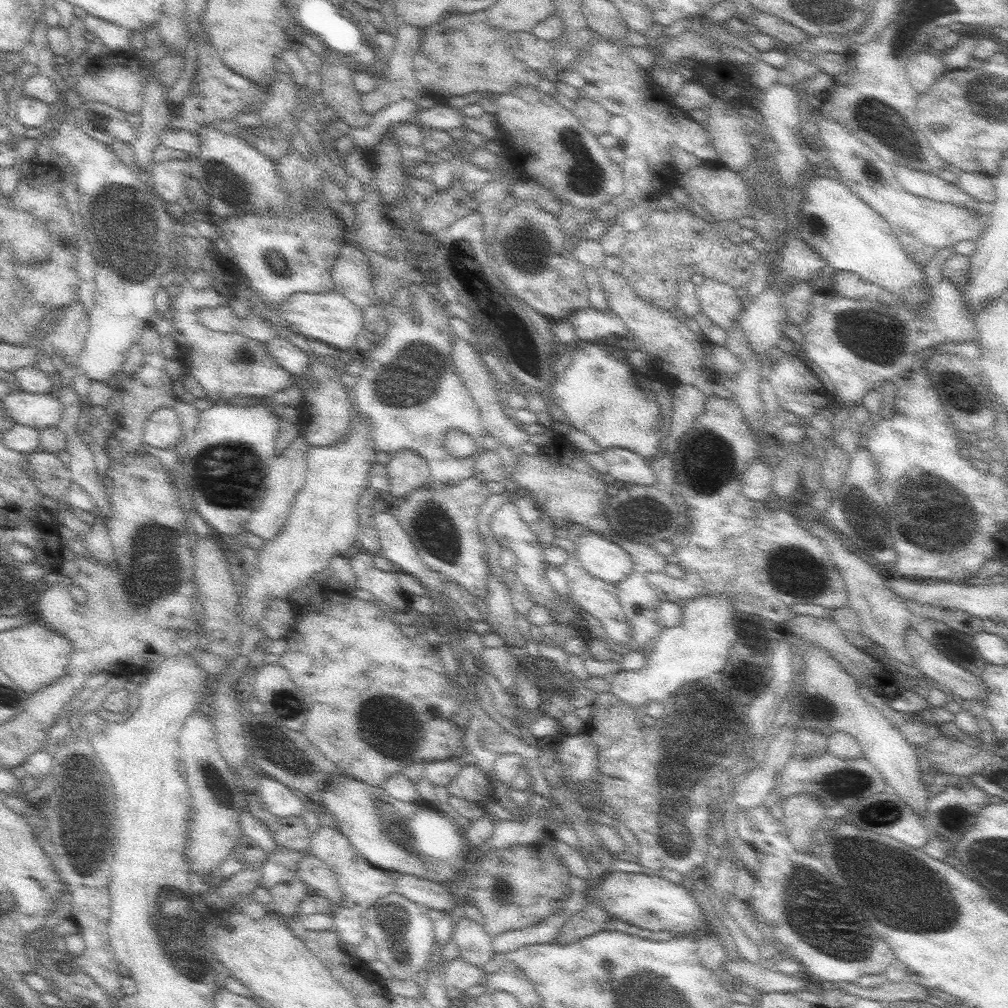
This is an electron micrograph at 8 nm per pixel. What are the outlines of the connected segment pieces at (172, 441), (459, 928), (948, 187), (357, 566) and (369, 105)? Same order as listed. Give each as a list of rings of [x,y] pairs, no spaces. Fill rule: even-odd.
[[[173,406],[155,410],[143,428],[143,440],[151,448],[175,448],[183,438],[181,416]]]
[[[463,918],[459,924],[455,924],[453,932],[453,944],[459,946],[459,958],[483,968],[495,954],[491,948],[493,938],[487,934],[485,926]]]
[[[901,164],[893,166],[893,172],[899,184],[905,188],[905,192],[909,192],[911,196],[927,198],[939,204],[961,206],[975,214],[987,214],[987,208],[979,206],[979,202],[975,202],[971,196],[961,192],[955,182],[945,182],[939,176],[929,174],[929,172],[915,172],[915,170],[911,172],[911,168],[901,166]]]
[[[363,550],[351,558],[353,572],[357,576],[357,588],[371,592],[375,598],[385,602],[391,610],[397,610],[399,614],[409,614],[409,602],[411,594],[403,592],[397,584],[397,572],[381,572],[373,566],[373,556],[365,554]]]
[[[399,24],[397,26],[397,32],[395,32],[395,50],[391,52],[391,58],[387,60],[387,62],[383,62],[385,64],[385,70],[383,70],[383,74],[385,74],[385,78],[379,82],[379,86],[373,90],[373,92],[369,92],[367,96],[363,96],[363,106],[367,108],[367,110],[371,110],[371,114],[375,112],[375,110],[383,110],[383,108],[387,108],[387,106],[391,106],[391,104],[395,104],[395,102],[399,102],[399,100],[419,100],[421,96],[427,96],[427,88],[415,78],[415,54],[417,54],[417,50],[419,50],[419,44],[421,44],[421,36],[423,36],[423,28],[417,28],[417,26],[409,26],[409,24]]]

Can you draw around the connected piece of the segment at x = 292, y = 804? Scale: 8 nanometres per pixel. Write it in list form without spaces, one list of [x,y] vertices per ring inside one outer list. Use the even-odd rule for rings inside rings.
[[[261,774],[259,780],[259,794],[261,794],[261,802],[267,808],[267,812],[271,816],[277,818],[299,818],[305,812],[305,802],[307,798],[303,798],[299,792],[287,788],[285,784],[281,784],[279,780]]]

